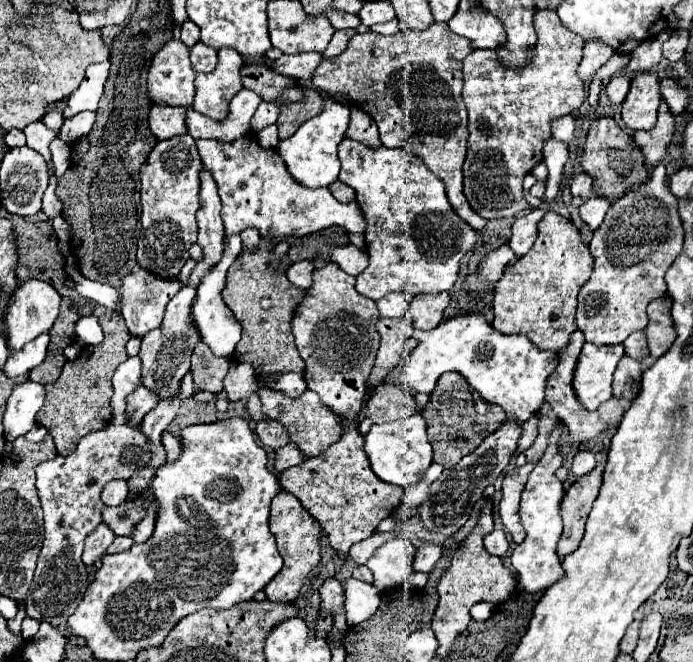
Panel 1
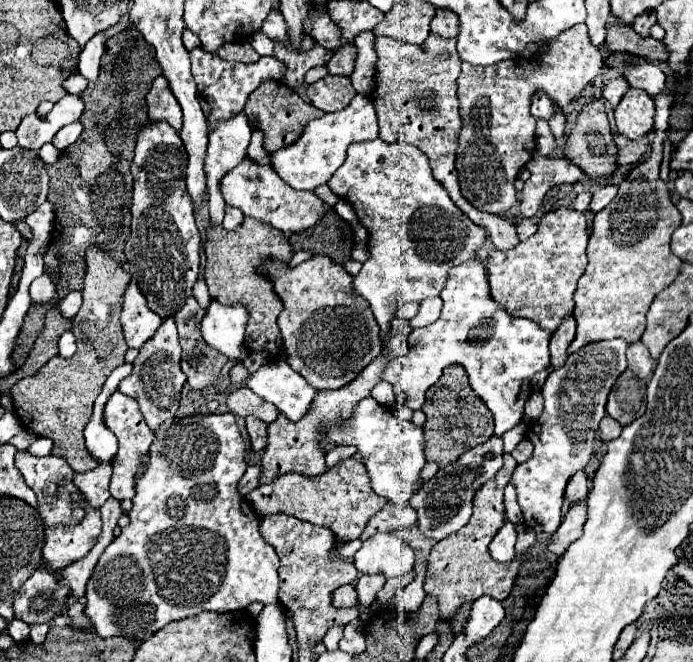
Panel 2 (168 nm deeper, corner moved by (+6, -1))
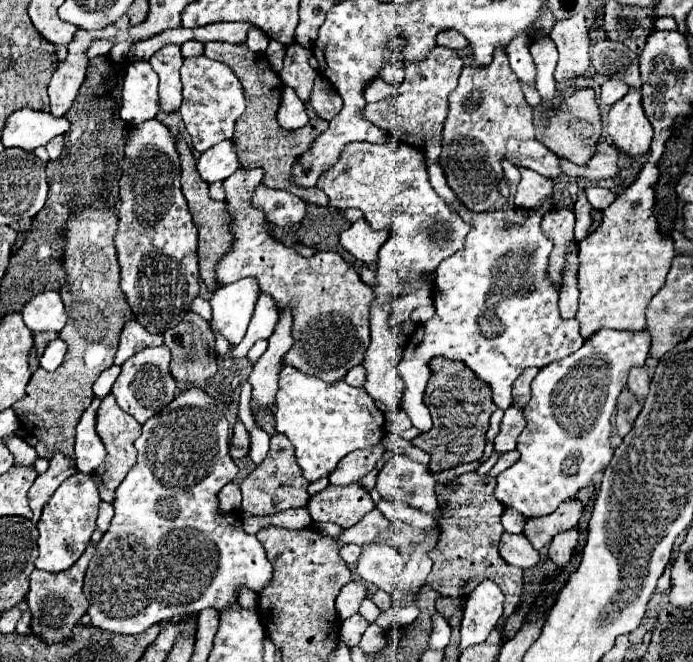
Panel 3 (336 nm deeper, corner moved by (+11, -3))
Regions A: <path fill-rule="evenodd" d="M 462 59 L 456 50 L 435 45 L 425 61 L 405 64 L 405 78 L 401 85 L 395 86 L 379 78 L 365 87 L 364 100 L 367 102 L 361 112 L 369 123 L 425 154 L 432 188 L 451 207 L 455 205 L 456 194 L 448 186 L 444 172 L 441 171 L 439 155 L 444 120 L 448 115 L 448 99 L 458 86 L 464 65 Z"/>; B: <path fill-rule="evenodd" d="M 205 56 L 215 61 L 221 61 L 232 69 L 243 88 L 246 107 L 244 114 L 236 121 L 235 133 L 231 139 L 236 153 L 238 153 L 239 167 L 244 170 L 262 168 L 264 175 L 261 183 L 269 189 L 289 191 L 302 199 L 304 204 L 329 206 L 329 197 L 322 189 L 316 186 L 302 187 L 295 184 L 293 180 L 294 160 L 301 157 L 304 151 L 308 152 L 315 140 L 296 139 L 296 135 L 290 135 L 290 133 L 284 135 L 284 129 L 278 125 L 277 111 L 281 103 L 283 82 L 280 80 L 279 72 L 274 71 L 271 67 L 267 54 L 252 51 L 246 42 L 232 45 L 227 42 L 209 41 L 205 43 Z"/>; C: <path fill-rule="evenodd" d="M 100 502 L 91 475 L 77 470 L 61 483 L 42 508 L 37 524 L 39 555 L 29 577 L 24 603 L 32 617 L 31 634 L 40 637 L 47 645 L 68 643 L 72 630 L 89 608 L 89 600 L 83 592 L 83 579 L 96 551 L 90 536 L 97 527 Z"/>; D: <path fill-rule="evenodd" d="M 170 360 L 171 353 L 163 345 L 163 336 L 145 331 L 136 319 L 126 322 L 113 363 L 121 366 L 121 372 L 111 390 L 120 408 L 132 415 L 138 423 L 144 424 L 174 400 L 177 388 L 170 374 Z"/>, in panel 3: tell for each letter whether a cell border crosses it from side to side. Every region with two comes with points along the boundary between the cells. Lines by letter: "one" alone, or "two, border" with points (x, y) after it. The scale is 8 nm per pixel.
A: two, border (398, 86), (394, 96), (367, 102)
B: one
C: two, border (91, 544), (65, 570), (50, 572), (34, 568)
D: two, border (162, 345), (159, 344), (139, 350), (121, 366)

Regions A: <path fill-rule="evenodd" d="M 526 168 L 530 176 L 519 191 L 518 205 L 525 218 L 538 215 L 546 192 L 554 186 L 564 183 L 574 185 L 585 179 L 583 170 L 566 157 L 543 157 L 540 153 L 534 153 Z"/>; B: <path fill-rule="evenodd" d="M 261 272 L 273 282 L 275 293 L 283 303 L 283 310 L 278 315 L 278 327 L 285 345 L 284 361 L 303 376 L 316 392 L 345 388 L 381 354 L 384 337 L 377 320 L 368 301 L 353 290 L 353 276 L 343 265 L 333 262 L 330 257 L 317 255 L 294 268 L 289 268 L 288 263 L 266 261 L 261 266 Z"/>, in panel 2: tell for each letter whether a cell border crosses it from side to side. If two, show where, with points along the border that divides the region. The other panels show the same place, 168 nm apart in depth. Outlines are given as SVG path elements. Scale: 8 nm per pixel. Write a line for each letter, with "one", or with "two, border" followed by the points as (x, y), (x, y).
A: one
B: one

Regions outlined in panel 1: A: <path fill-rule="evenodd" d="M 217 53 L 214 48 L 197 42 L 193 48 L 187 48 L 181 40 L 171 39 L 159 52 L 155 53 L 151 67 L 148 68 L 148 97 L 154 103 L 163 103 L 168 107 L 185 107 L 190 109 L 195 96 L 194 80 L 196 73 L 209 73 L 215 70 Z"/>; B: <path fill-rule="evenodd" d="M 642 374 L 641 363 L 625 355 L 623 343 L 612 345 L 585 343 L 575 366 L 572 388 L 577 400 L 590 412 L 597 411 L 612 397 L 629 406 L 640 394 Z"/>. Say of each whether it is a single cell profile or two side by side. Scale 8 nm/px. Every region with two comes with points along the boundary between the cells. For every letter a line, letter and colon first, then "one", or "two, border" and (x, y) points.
A: two, border (190, 48), (190, 66), (196, 72)
B: two, border (625, 355), (618, 362), (613, 372), (611, 383), (612, 396)

